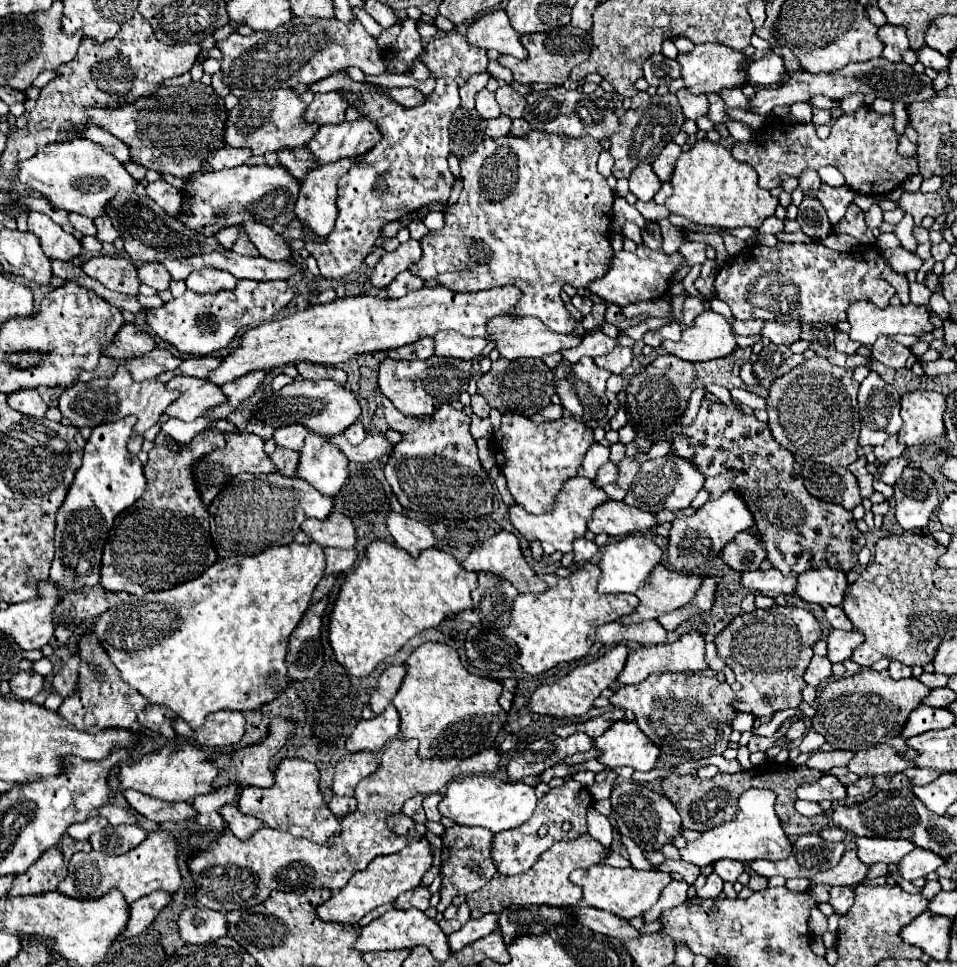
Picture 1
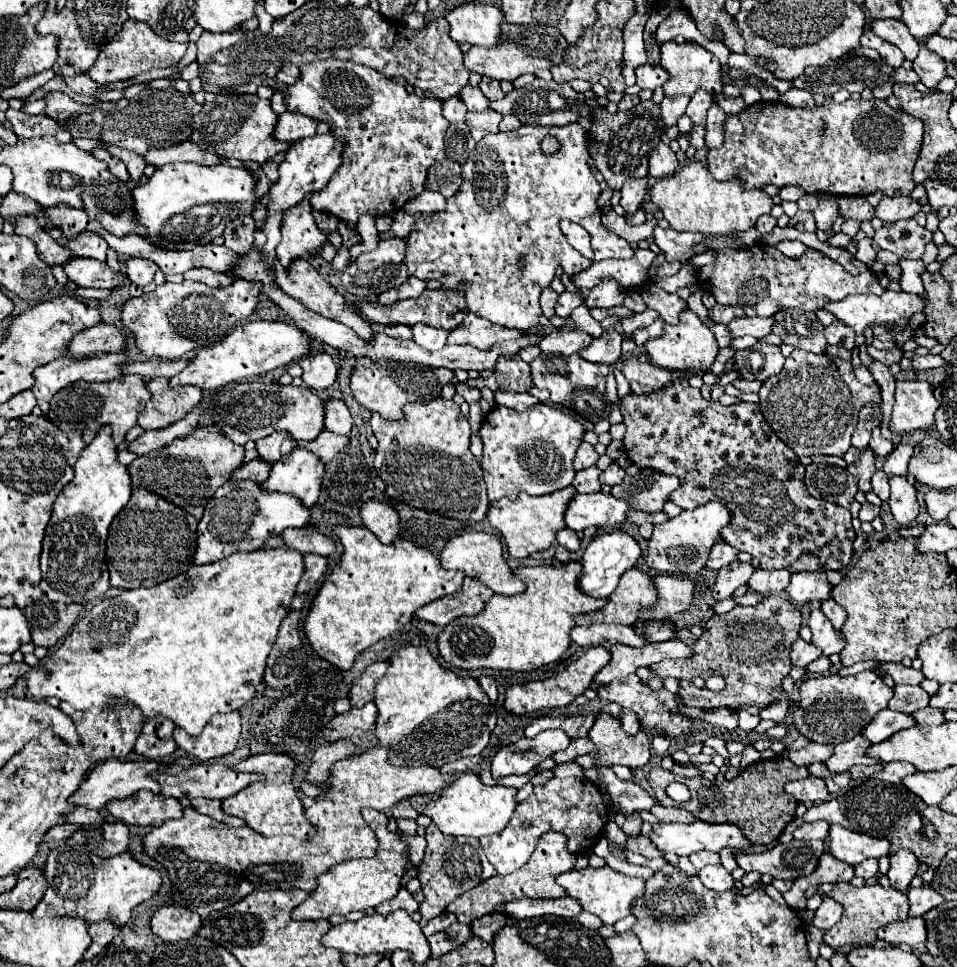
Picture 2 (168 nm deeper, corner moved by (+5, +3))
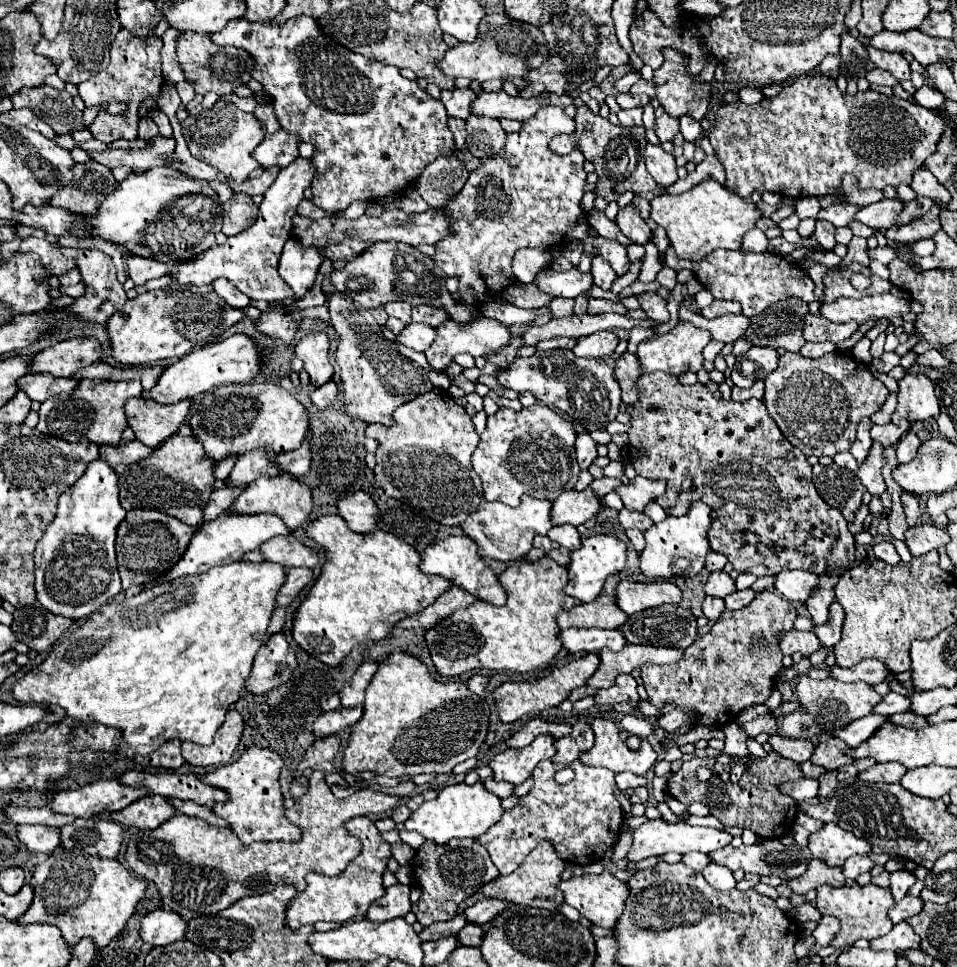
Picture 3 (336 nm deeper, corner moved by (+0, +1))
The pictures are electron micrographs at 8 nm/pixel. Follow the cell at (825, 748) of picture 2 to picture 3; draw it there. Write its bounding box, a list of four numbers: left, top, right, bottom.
[768,736,814,764]

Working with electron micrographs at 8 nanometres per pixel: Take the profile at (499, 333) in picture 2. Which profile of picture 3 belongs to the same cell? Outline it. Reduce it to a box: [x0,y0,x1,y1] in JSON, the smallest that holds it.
[424,316,510,370]

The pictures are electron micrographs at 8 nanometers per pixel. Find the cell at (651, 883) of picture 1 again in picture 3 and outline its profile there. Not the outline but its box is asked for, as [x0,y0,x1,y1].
[558,870,630,928]

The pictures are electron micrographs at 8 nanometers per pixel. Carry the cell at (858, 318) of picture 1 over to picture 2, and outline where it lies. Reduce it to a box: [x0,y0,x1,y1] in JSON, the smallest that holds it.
[823,290,923,334]

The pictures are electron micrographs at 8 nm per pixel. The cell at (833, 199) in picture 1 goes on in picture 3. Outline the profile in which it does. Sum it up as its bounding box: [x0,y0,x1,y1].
[814,220,836,250]

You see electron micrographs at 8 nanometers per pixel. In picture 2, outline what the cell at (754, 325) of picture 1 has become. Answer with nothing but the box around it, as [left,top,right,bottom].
[709,304,745,324]

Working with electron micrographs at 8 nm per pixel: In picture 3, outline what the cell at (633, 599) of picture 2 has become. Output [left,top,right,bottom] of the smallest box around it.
[558,575,628,630]

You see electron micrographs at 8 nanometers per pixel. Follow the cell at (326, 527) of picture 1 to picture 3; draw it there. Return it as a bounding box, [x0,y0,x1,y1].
[260,534,318,568]

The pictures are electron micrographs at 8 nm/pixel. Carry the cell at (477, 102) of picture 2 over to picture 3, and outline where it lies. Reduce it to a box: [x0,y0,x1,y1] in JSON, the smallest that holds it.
[442,88,478,120]

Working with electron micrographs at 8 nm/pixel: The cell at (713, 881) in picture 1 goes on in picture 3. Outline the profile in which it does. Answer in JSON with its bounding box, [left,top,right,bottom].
[702,862,736,890]

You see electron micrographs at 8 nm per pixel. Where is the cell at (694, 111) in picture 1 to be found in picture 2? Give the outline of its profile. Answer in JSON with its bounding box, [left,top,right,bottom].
[659,96,689,126]

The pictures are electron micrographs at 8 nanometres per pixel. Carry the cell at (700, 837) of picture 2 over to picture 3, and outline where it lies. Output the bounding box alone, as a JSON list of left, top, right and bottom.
[628,820,732,862]

